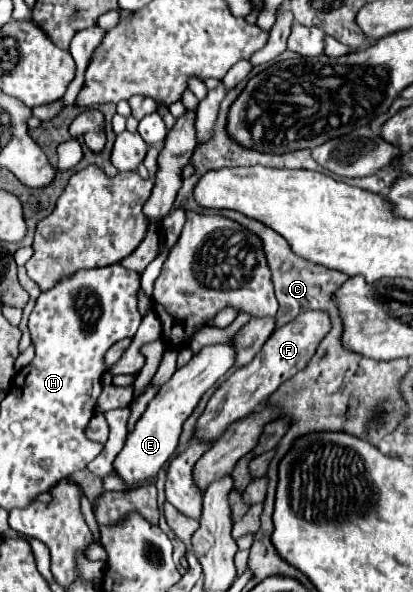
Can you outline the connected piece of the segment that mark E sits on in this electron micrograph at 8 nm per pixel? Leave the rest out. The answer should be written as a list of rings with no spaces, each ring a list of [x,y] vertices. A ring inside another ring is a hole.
[[[231,337],[225,343],[203,347],[199,353],[193,355],[193,359],[185,367],[177,369],[173,373],[173,377],[165,385],[161,385],[159,393],[155,395],[155,399],[149,403],[149,407],[137,421],[133,433],[127,435],[125,447],[121,449],[121,453],[117,455],[115,463],[113,463],[117,475],[131,483],[139,483],[149,477],[155,477],[161,471],[163,463],[167,459],[171,459],[171,455],[175,453],[179,435],[181,435],[181,427],[187,421],[187,417],[193,413],[197,403],[201,401],[203,393],[209,387],[213,387],[217,383],[217,379],[223,377],[233,367],[233,363],[235,363],[235,345],[233,345],[233,337]]]

